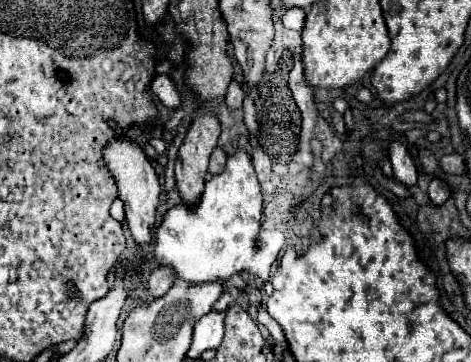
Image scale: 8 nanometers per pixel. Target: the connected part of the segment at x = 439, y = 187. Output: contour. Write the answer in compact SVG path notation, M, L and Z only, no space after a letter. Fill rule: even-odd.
M432 179L430 187L428 187L428 195L434 205L442 205L450 197L450 189L442 179Z

